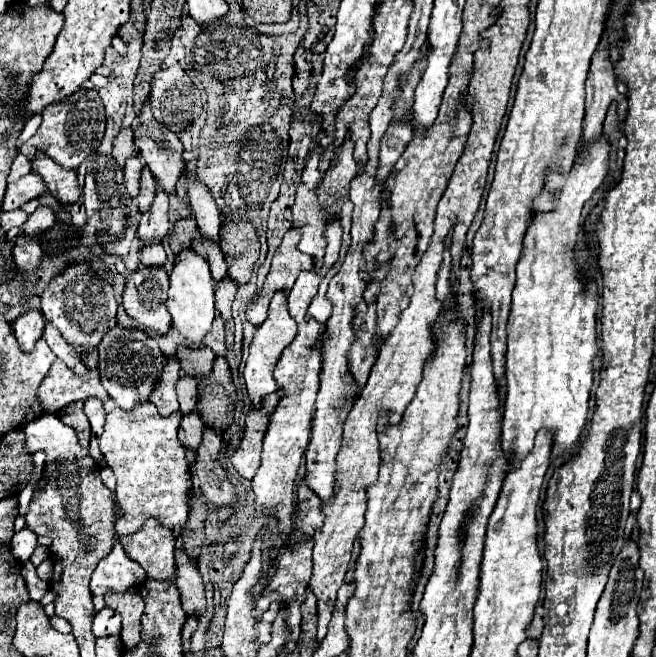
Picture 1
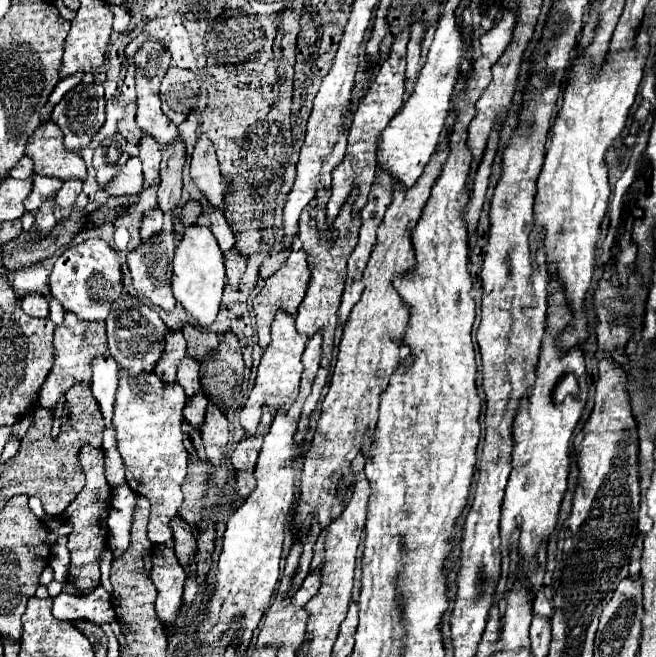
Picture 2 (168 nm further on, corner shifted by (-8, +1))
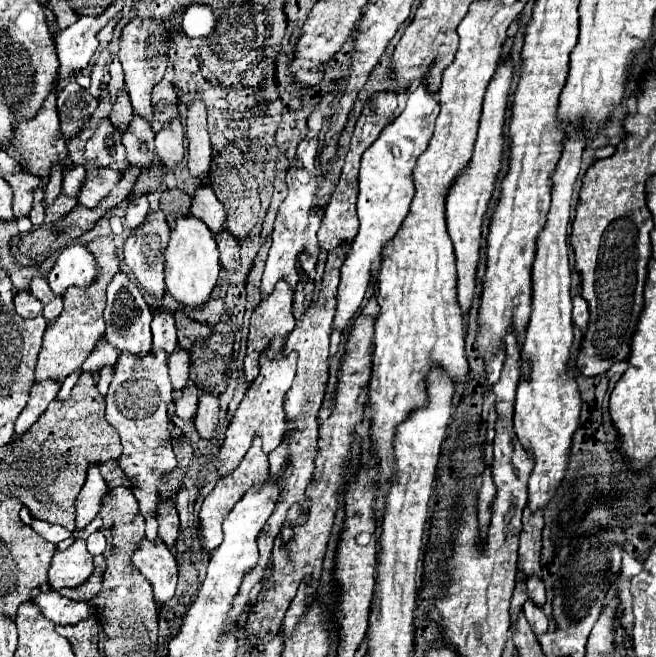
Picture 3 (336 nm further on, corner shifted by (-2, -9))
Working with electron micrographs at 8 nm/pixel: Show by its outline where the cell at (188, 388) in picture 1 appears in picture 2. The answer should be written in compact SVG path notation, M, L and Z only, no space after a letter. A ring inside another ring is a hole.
M186 356L184 362L180 362L180 366L178 366L178 378L176 380L184 388L186 396L192 396L192 394L200 392L198 368L200 368L200 364L196 360L192 360L192 356Z

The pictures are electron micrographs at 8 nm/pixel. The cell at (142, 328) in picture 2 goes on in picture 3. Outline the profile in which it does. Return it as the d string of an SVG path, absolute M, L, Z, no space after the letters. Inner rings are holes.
M118 272L112 278L112 282L108 284L108 300L106 300L106 308L104 308L104 322L106 322L106 340L116 350L130 352L138 358L142 358L150 352L150 348L152 348L152 334L150 334L152 312L150 312L148 304L144 302L140 288L124 272Z

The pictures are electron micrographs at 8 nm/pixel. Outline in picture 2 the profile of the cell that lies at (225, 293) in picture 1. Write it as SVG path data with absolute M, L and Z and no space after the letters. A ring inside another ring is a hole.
M232 248L226 254L226 280L232 288L238 288L238 284L244 276L244 270L246 270L244 254L240 254L240 252L236 252L236 248Z

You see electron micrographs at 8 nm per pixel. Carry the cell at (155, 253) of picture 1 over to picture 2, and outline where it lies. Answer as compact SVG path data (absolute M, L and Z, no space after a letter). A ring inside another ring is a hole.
M150 208L144 212L144 218L142 218L142 224L140 224L140 236L142 238L150 238L152 234L158 234L162 230L162 214L160 210Z

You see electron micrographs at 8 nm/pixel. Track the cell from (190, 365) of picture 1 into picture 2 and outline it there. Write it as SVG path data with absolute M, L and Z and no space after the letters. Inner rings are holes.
M184 324L182 332L184 332L184 338L188 342L188 356L192 356L196 360L204 358L212 348L218 346L218 336L210 330L200 328L200 326Z

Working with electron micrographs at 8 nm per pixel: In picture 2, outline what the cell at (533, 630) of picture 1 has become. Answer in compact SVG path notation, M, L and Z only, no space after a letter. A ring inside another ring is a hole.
M538 590L538 592L536 592L536 598L534 598L534 614L546 616L546 618L552 614L552 606L550 606L550 602L548 602L548 598L544 596L542 590Z

